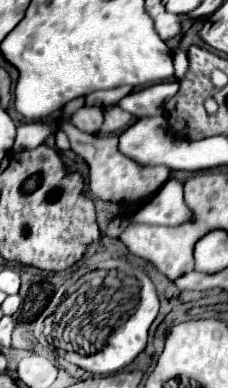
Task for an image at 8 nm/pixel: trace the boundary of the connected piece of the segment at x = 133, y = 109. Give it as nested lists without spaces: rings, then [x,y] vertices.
[[[166,81],[156,83],[150,87],[144,87],[140,91],[134,91],[126,97],[122,97],[116,105],[124,111],[132,113],[134,117],[146,117],[146,115],[162,115],[162,103],[166,103],[170,97],[176,95],[180,89],[178,81]]]

